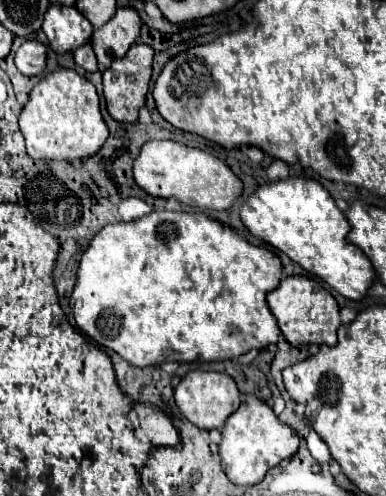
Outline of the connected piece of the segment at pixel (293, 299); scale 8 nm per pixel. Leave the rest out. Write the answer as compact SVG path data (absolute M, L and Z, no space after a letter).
M290 276L280 282L280 286L268 294L268 306L278 320L278 326L292 346L304 344L336 344L336 330L340 326L340 308L330 292L326 292L316 280L306 276Z

